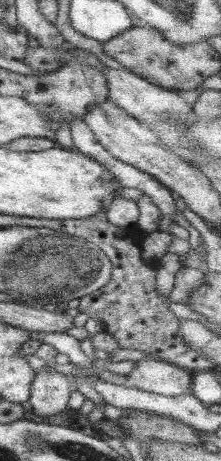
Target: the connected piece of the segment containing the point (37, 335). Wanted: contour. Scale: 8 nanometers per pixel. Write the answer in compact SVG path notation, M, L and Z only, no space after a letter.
M29 332L32 339L40 339L43 343L50 344L60 354L66 354L70 362L82 367L94 367L95 358L86 356L86 353L81 349L81 344L78 339L67 333L58 332Z

